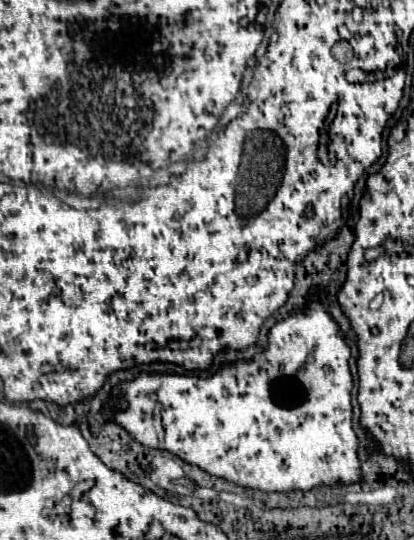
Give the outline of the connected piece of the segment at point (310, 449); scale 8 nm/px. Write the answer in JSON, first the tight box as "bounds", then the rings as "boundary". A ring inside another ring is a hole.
{"bounds":[113,303,361,491],"boundary":[[[311,303],[285,321],[275,323],[269,331],[267,351],[253,361],[225,365],[221,373],[207,379],[141,373],[131,383],[121,383],[115,393],[127,399],[127,409],[113,411],[113,415],[141,445],[165,449],[215,477],[223,477],[243,487],[261,491],[307,491],[315,485],[355,483],[361,475],[357,435],[351,427],[349,355],[351,351],[339,335],[337,323],[325,311],[325,305]],[[153,417],[161,417],[163,437],[157,433]]]}

